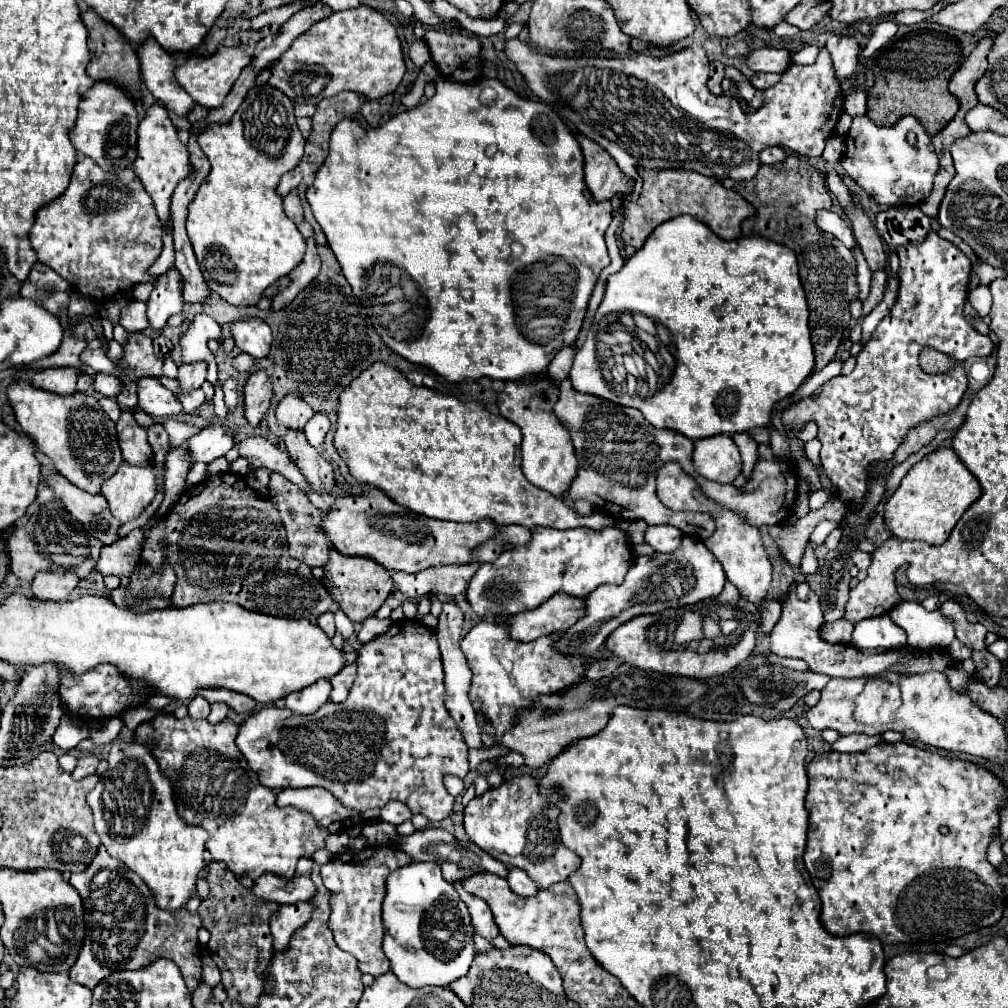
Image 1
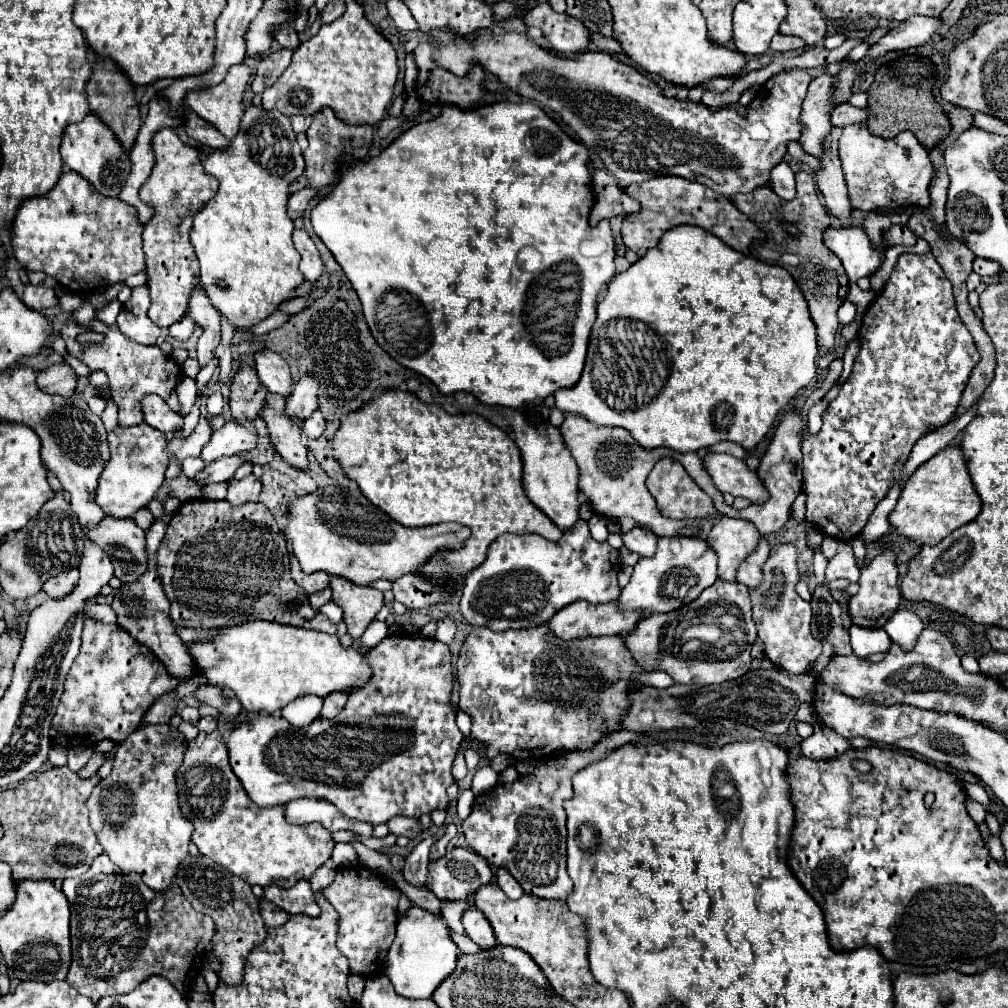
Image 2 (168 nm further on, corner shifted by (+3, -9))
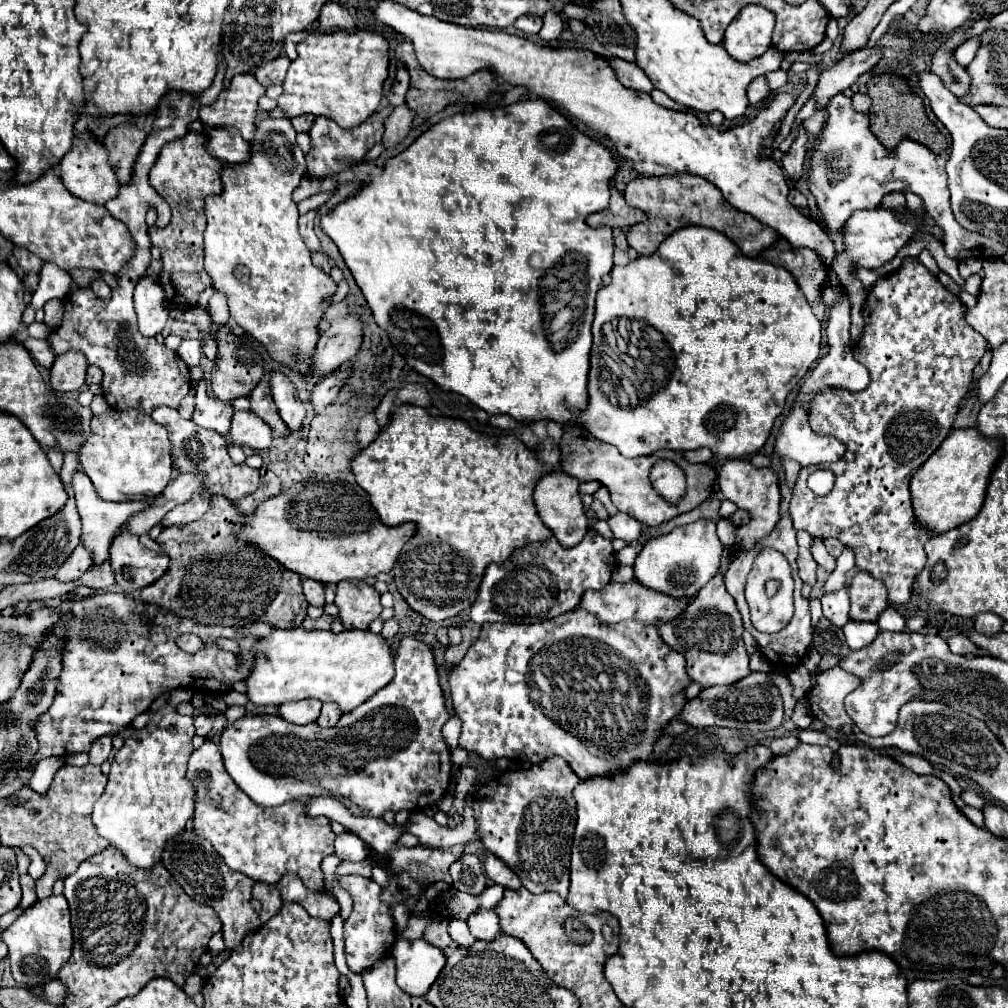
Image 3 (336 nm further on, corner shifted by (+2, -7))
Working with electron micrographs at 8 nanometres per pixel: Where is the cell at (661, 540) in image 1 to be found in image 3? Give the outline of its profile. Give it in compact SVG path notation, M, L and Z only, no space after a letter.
M616 512L614 516L610 516L608 526L610 526L614 538L622 538L622 540L626 540L630 544L636 544L638 536L642 532L642 524L636 522L632 516L624 514L624 512Z

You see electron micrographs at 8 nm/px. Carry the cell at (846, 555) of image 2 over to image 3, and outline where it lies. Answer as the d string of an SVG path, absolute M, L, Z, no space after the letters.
M814 538L814 540L812 540L810 552L812 552L814 560L818 562L818 566L820 566L820 568L824 568L826 572L832 572L832 570L836 568L836 560L834 560L834 558L832 558L832 556L826 552L824 542L822 542L820 538Z

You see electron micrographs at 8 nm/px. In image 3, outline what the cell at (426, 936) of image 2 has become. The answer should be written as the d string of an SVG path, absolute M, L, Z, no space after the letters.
M414 940L414 942L398 942L394 946L394 958L396 958L396 984L410 996L426 996L426 990L434 984L436 976L440 974L446 956L442 950L436 950L424 940Z

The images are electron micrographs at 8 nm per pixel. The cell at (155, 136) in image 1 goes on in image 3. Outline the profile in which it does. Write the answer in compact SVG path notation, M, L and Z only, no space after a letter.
M190 132L188 136L180 140L172 140L162 146L156 164L150 170L150 184L156 188L156 192L170 204L172 208L172 220L168 228L160 230L152 226L150 240L154 246L162 252L162 274L160 282L164 288L164 294L170 302L178 306L196 306L200 294L212 286L212 278L204 270L204 198L210 194L222 194L222 168L224 162L212 158L208 150L204 148L206 138L202 134Z

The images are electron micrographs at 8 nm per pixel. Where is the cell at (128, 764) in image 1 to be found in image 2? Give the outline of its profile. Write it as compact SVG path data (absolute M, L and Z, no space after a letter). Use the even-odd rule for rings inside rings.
M155 724L133 732L125 742L119 744L113 758L111 774L93 788L87 800L87 808L91 812L91 828L109 860L121 870L137 872L143 882L155 892L165 892L173 884L181 862L189 856L189 842L195 830L193 824L183 818L179 810L175 788L175 772L183 762L185 748L185 736L177 728L171 728L167 724ZM135 746L141 746L141 758L137 756Z

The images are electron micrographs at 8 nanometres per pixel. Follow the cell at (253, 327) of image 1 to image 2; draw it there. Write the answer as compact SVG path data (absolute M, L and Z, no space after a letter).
M267 348L257 350L253 360L255 360L255 370L259 374L259 380L267 386L267 390L287 398L291 394L291 374L287 362L279 354Z

